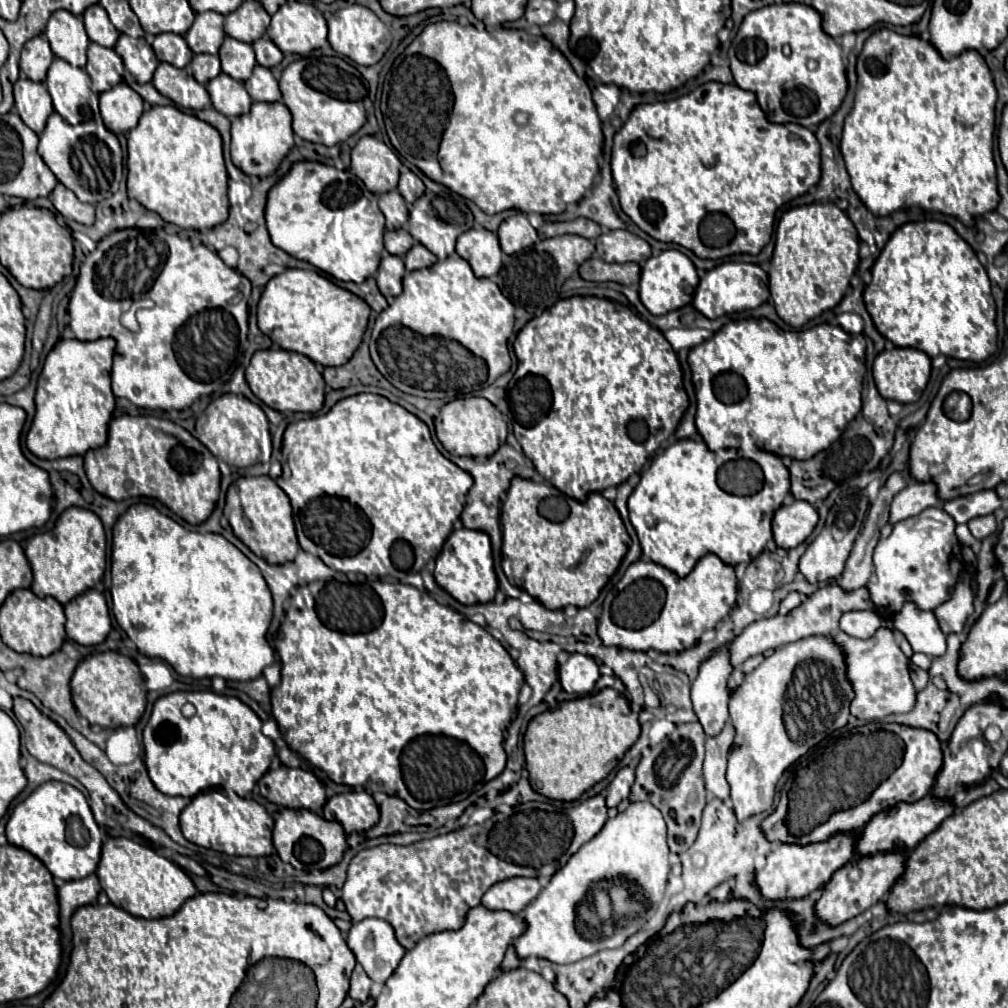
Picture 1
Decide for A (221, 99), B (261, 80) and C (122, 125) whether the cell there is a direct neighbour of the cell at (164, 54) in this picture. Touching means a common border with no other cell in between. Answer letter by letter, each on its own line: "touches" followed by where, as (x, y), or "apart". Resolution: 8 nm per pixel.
A: apart
B: apart
C: apart

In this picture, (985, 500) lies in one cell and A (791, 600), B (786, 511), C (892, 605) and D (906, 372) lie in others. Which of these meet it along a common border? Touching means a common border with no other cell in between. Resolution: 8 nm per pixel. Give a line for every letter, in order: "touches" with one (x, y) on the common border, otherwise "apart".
A: apart
B: apart
C: touches (948, 514)
D: apart

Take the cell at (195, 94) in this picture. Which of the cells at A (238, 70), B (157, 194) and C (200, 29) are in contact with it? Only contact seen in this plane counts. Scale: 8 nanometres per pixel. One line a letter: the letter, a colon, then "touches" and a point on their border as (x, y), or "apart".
A: apart
B: touches (181, 108)
C: apart

